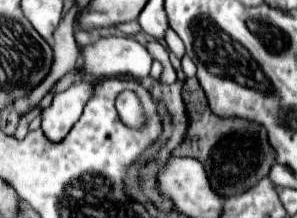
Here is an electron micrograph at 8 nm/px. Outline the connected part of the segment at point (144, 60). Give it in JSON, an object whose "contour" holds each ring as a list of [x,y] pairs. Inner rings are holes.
{"contour":[[[104,37],[82,51],[82,73],[112,77],[128,73],[134,79],[148,77],[154,57],[132,37]]]}

